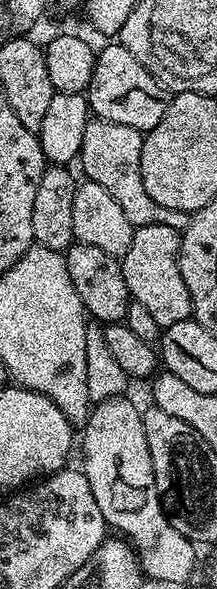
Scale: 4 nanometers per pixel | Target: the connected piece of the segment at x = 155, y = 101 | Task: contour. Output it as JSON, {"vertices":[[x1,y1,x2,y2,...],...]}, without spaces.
{"vertices":[[109,42,105,49,97,52,97,61,95,62,95,70,91,74,91,82,87,89,87,99,89,102,89,111,94,117,102,120,110,120,111,122,119,122,123,126,131,126,135,130,139,130,142,134,150,132,155,126,159,126,159,122,163,118,163,114,167,114,170,93,164,84,161,84,145,69,143,62,138,62,135,54,131,54,131,50,127,50,120,42]]}

